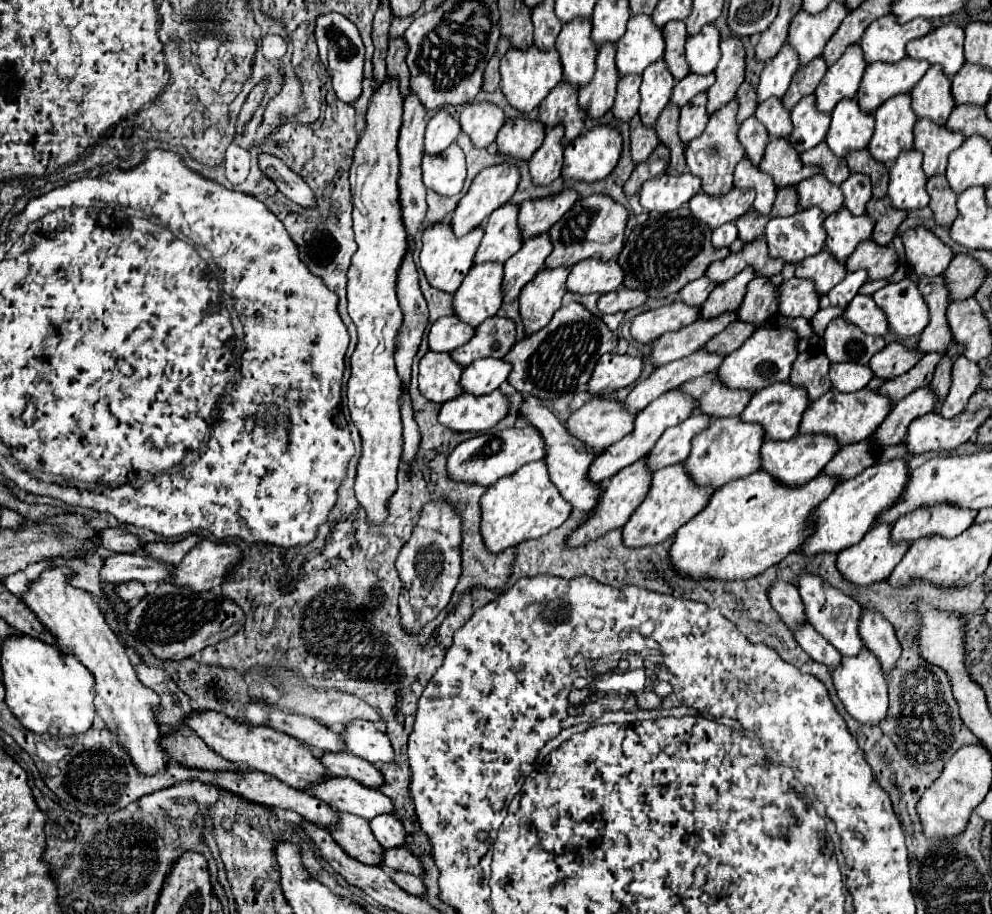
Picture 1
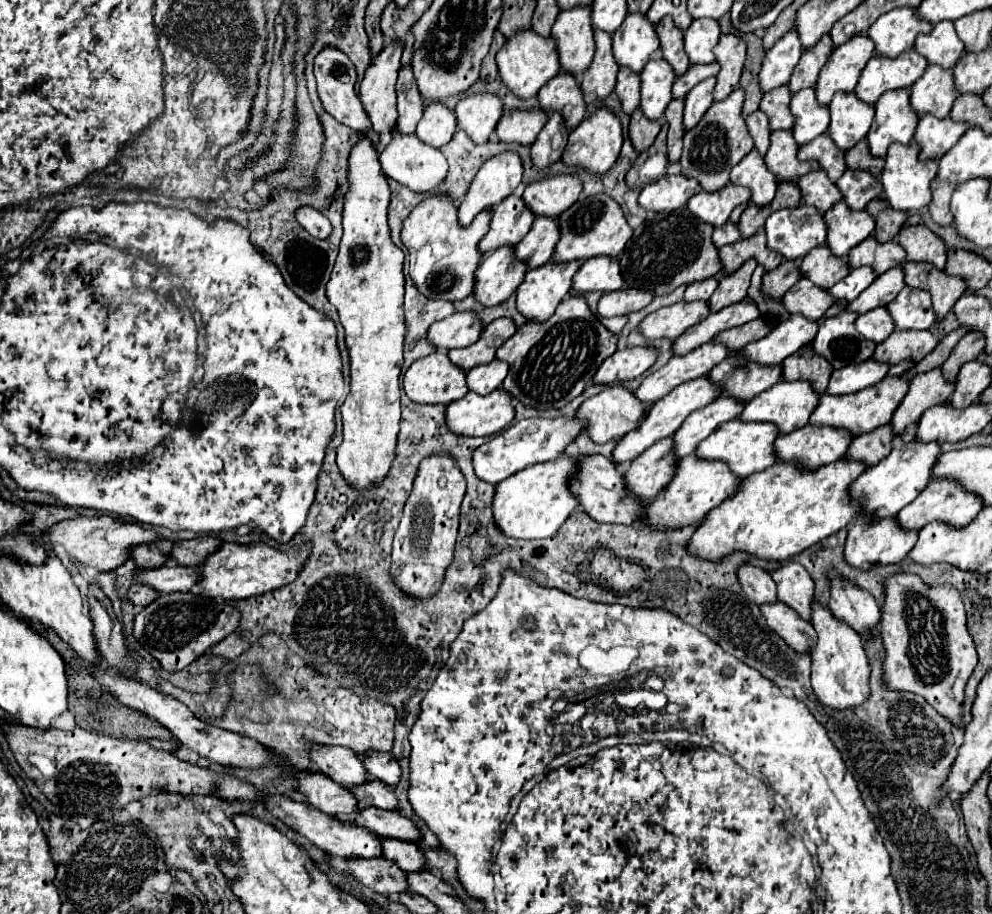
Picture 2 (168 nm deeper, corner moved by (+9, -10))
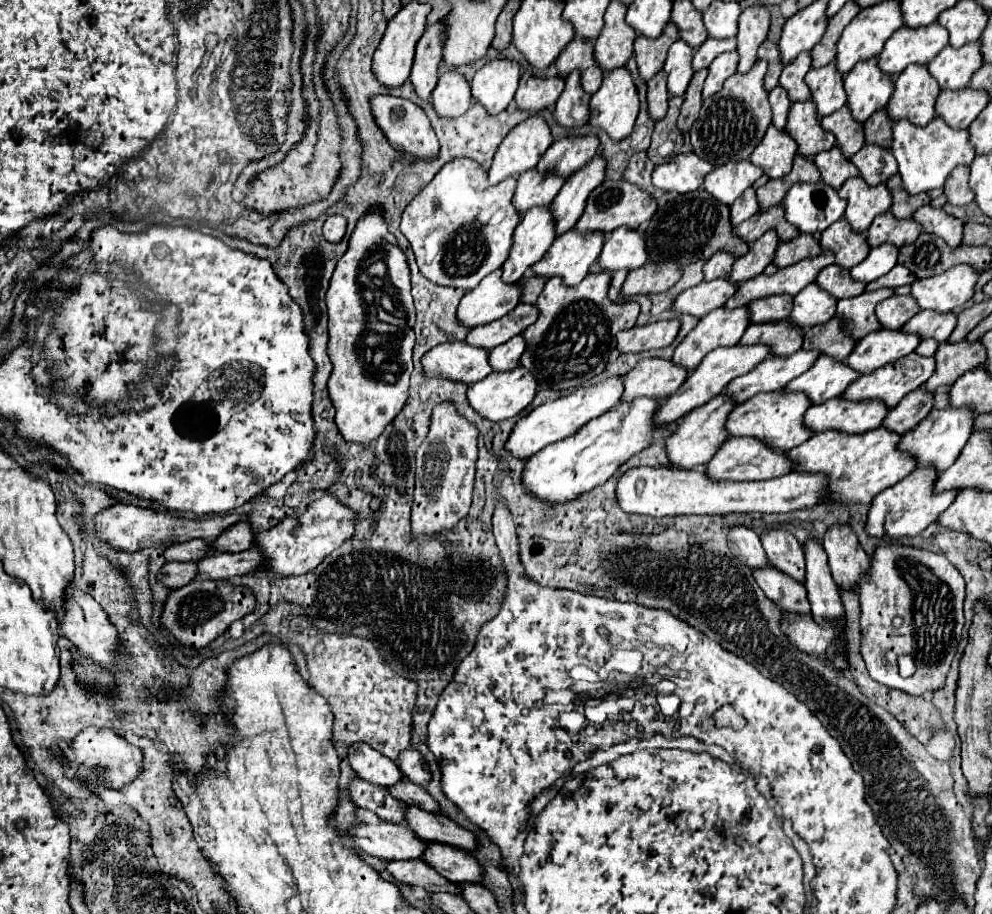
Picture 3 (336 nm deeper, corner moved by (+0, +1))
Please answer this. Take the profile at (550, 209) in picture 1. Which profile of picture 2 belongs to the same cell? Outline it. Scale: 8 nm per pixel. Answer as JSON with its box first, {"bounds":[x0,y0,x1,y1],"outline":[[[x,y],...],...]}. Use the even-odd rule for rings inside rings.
{"bounds":[522,175,582,215],"outline":[[[554,175],[526,185],[522,199],[534,215],[558,215],[576,203],[582,191],[578,175]]]}

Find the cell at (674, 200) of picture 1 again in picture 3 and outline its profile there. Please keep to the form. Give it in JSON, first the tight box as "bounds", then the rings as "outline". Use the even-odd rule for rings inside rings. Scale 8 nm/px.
{"bounds":[653,154,713,194],"outline":[[[675,154],[667,164],[655,166],[653,186],[665,192],[687,194],[703,184],[703,178],[713,170],[713,164],[701,160],[697,154]]]}

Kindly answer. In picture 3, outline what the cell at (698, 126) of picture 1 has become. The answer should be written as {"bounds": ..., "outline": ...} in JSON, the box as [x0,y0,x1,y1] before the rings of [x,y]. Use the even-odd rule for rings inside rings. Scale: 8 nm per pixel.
{"bounds":[703,52,737,100],"outline":[[[725,52],[721,56],[717,56],[713,60],[713,64],[709,66],[709,74],[707,74],[707,80],[705,80],[705,86],[703,86],[703,100],[707,100],[709,96],[717,94],[721,88],[723,88],[723,82],[735,74],[735,68],[737,68],[737,52]]]}

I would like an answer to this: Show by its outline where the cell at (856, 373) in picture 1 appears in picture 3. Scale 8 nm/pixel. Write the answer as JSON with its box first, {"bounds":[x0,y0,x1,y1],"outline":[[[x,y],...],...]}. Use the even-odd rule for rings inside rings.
{"bounds":[845,328,921,374],"outline":[[[881,328],[879,332],[871,332],[869,336],[865,336],[853,348],[845,364],[859,374],[871,374],[877,368],[911,354],[919,342],[921,340],[913,334]]]}

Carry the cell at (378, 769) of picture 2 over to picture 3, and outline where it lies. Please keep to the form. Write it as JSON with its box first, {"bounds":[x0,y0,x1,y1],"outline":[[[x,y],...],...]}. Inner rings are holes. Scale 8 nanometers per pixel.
{"bounds":[397,748,431,786],"outline":[[[411,748],[403,750],[397,758],[397,766],[405,778],[409,778],[411,782],[415,782],[419,786],[425,786],[431,778],[429,770],[425,768],[425,762],[421,760],[421,754],[417,750],[411,750]]]}

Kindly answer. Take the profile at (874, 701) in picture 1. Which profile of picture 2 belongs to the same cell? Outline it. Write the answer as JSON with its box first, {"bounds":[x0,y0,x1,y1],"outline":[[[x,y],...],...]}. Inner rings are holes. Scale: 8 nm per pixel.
{"bounds":[812,599,868,709],"outline":[[[818,599],[812,601],[812,627],[816,629],[818,641],[812,647],[812,687],[820,703],[832,707],[832,709],[854,709],[858,703],[868,699],[868,661],[866,653],[862,649],[860,635],[848,627],[846,623],[840,623],[826,605],[822,605]]]}

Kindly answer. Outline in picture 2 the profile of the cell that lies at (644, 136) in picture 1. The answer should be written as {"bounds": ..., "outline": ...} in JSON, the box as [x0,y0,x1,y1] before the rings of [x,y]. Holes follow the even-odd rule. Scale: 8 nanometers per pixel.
{"bounds":[630,107,660,153],"outline":[[[640,107],[632,113],[632,119],[630,119],[630,139],[632,139],[632,145],[638,153],[646,151],[656,135],[660,131],[660,121],[650,121],[646,119],[646,115],[640,111]]]}

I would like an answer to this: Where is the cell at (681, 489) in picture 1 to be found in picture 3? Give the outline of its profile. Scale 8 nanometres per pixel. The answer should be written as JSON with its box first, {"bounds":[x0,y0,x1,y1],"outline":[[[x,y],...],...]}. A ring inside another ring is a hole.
{"bounds":[705,438,789,482],"outline":[[[727,438],[713,458],[707,462],[705,474],[711,480],[731,480],[731,482],[753,482],[753,480],[771,480],[783,474],[789,474],[789,464],[785,464],[785,454],[777,454],[771,448],[763,448],[761,440],[733,440]]]}

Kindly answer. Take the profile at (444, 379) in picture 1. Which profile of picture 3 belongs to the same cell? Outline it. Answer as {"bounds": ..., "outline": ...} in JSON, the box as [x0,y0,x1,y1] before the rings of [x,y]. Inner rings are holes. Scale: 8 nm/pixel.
{"bounds":[421,342,493,384],"outline":[[[443,342],[421,358],[421,366],[427,378],[473,384],[493,372],[487,356],[489,350],[475,348],[465,342]]]}

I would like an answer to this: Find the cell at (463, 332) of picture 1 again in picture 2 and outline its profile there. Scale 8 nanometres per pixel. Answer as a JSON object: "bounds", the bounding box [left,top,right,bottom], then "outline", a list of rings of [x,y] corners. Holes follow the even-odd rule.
{"bounds":[428,311,484,349],"outline":[[[474,311],[452,313],[448,319],[436,321],[428,331],[428,341],[438,349],[468,347],[480,339],[484,323],[476,317]]]}

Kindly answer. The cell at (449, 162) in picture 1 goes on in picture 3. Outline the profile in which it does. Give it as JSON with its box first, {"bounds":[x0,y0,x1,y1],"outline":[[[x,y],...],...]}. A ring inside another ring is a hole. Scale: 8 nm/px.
{"bounds":[369,94,441,160],"outline":[[[389,94],[371,96],[369,104],[371,104],[371,114],[375,118],[375,124],[379,126],[383,136],[389,140],[393,150],[407,152],[413,158],[421,158],[421,160],[435,160],[439,156],[441,146],[439,146],[437,134],[433,132],[431,122],[429,122],[429,118],[427,118],[427,114],[423,112],[421,106],[417,106],[417,104],[413,104],[405,98],[389,96]]]}

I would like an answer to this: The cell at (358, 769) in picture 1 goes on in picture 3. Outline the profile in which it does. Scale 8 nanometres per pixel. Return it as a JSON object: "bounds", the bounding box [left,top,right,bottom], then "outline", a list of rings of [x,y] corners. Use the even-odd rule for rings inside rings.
{"bounds":[387,778,439,812],"outline":[[[401,778],[395,786],[389,786],[387,790],[393,798],[397,798],[409,806],[419,806],[427,812],[439,812],[439,804],[425,792],[425,788],[409,782],[407,778]]]}

